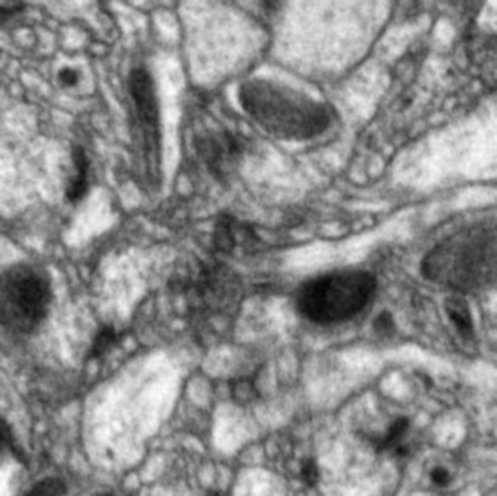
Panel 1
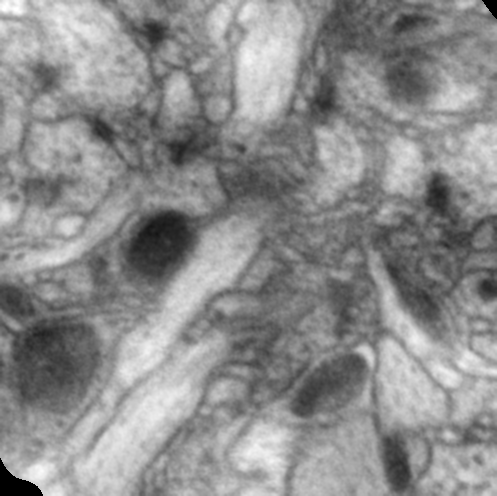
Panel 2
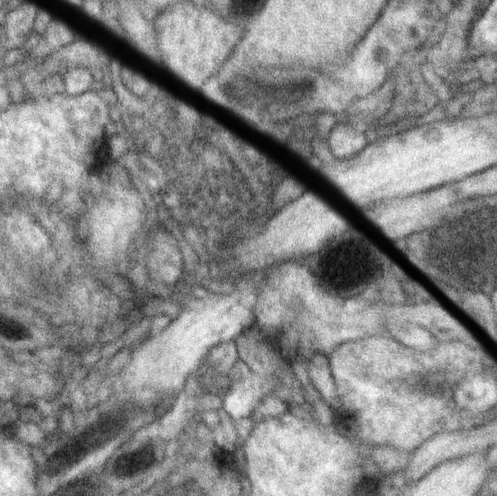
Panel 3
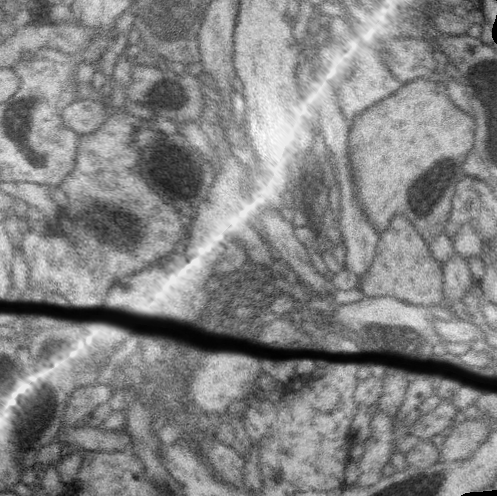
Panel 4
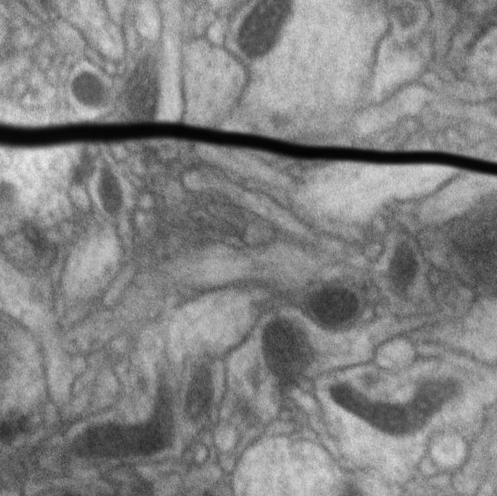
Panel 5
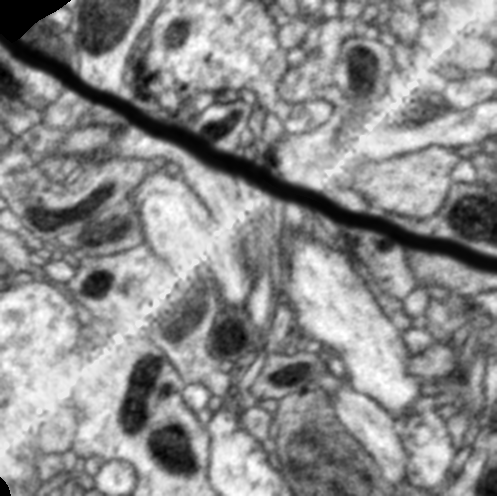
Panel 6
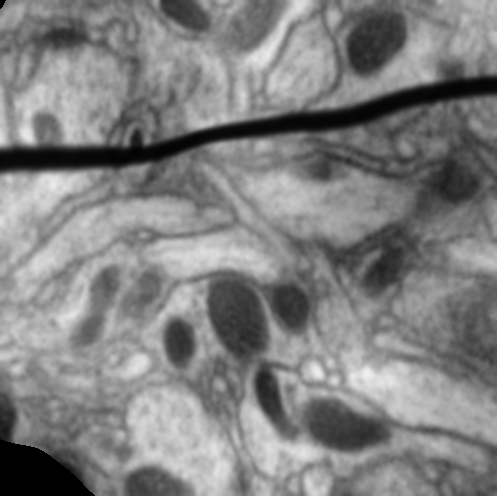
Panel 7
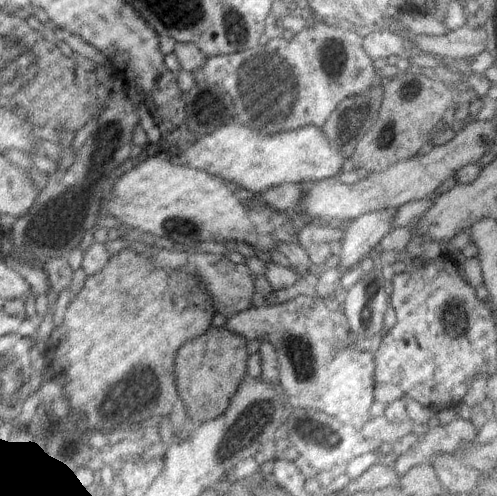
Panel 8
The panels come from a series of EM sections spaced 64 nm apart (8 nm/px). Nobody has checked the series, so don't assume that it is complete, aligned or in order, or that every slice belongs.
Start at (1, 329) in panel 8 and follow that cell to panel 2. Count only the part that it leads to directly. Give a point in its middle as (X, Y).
(262, 453)

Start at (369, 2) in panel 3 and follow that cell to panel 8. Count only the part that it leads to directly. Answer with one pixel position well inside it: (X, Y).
(121, 330)

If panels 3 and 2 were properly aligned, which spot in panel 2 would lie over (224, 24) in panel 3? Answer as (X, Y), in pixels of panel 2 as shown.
(395, 419)

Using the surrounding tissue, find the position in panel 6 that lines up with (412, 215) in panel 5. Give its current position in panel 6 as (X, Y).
(328, 371)

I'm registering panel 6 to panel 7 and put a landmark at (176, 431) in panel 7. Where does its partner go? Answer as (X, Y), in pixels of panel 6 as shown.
(37, 327)

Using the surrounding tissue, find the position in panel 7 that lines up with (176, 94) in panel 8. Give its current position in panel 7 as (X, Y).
(324, 326)

